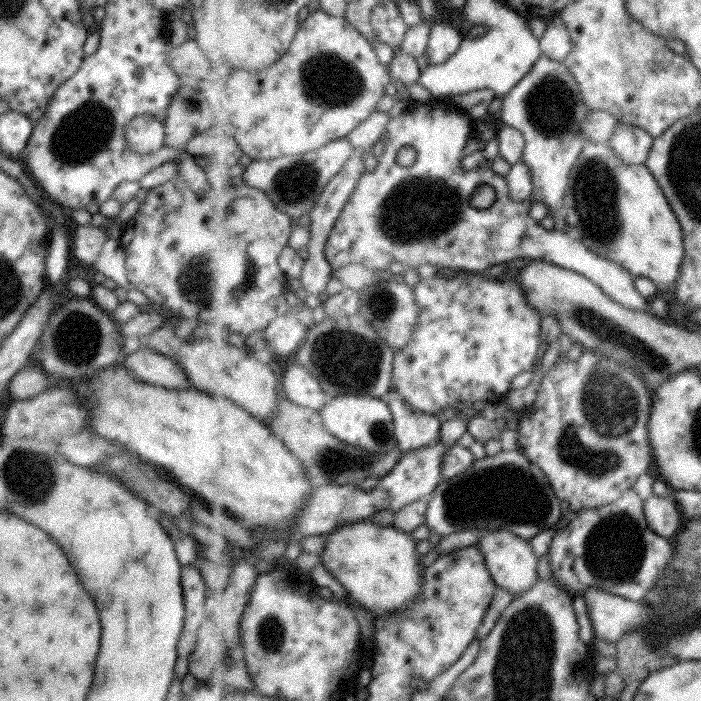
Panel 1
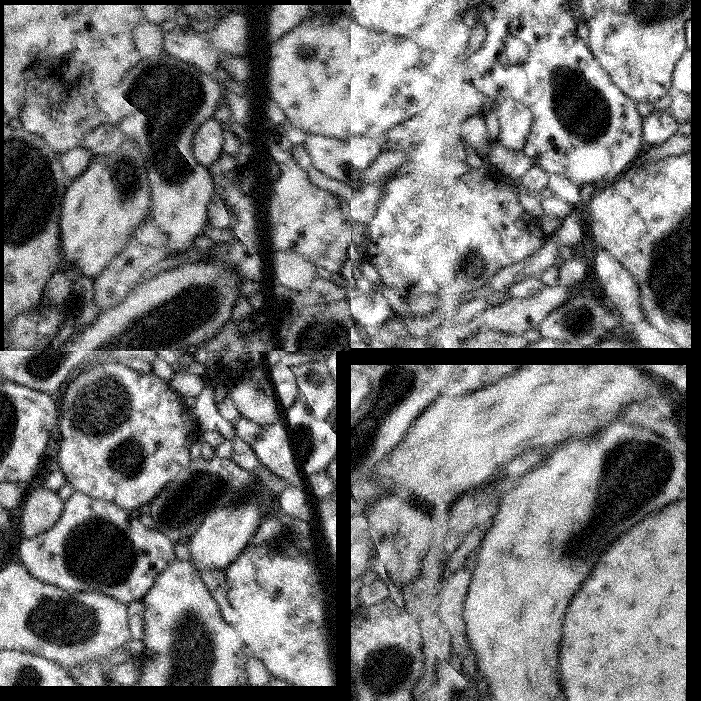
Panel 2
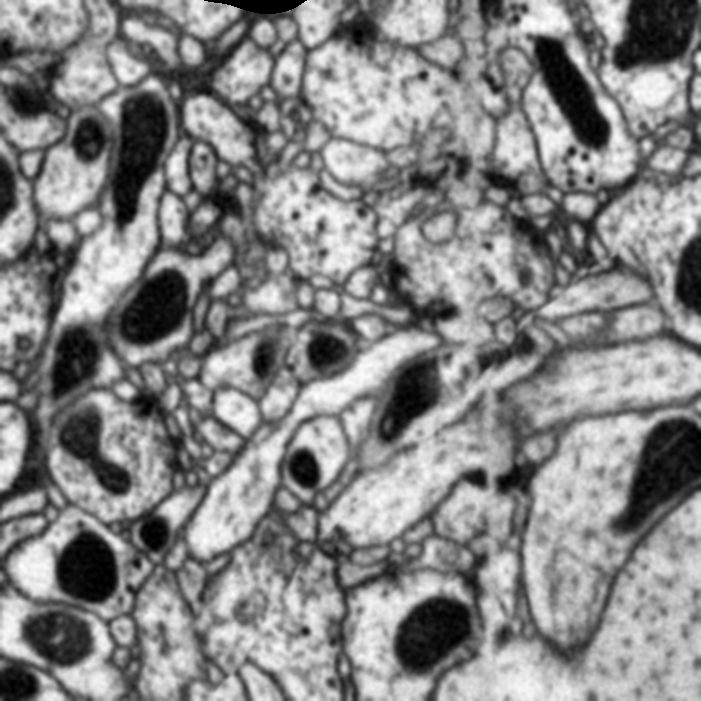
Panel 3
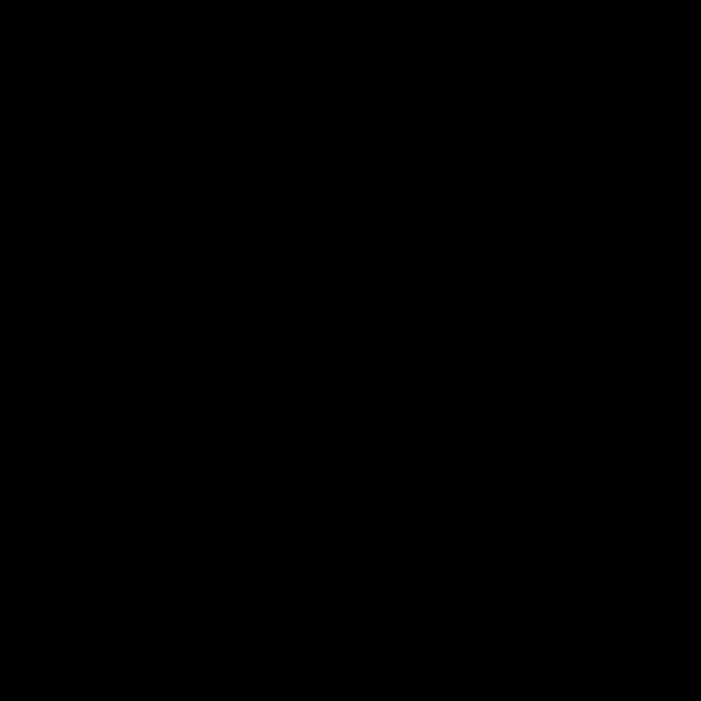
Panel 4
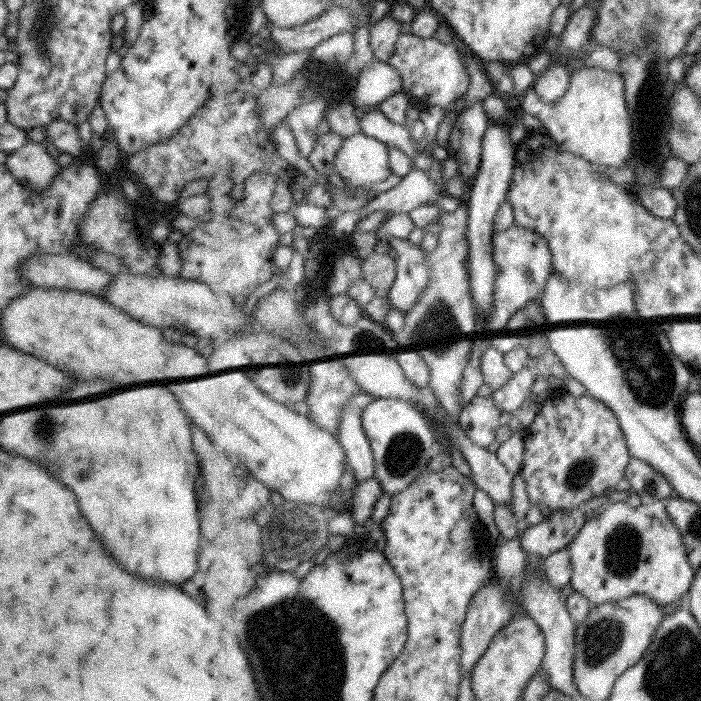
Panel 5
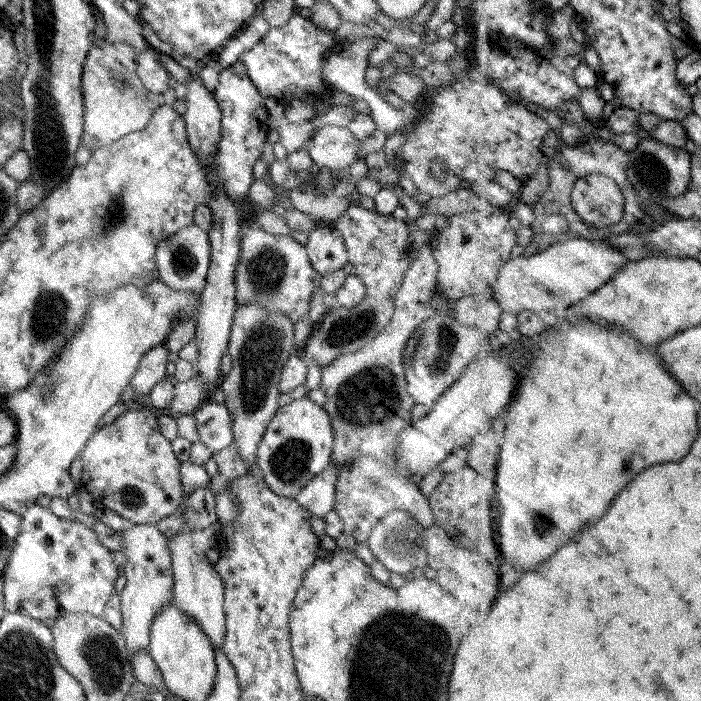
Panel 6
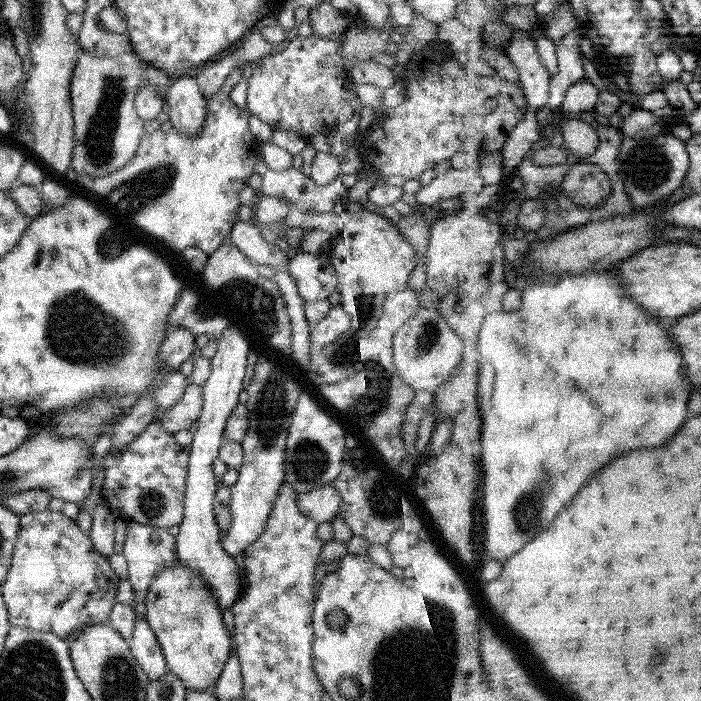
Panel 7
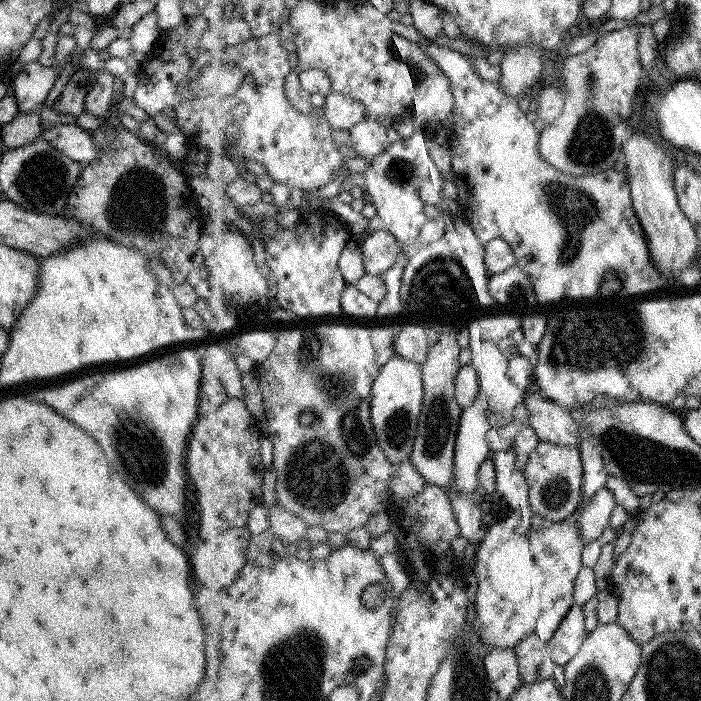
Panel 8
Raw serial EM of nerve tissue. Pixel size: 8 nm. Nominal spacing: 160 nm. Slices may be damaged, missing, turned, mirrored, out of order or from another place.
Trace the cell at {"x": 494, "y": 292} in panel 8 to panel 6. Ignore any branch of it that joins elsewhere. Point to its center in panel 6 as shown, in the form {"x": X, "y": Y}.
{"x": 183, "y": 259}

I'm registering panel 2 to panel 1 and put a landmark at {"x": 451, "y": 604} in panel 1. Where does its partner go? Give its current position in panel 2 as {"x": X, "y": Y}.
{"x": 269, "y": 599}

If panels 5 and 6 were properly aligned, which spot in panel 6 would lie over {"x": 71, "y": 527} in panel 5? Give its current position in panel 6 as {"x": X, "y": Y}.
{"x": 628, "y": 538}

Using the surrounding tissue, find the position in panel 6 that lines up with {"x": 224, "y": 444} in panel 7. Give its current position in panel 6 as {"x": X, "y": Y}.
{"x": 209, "y": 441}

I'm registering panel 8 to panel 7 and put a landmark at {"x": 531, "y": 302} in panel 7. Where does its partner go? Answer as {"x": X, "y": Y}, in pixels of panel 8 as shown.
{"x": 158, "y": 316}

